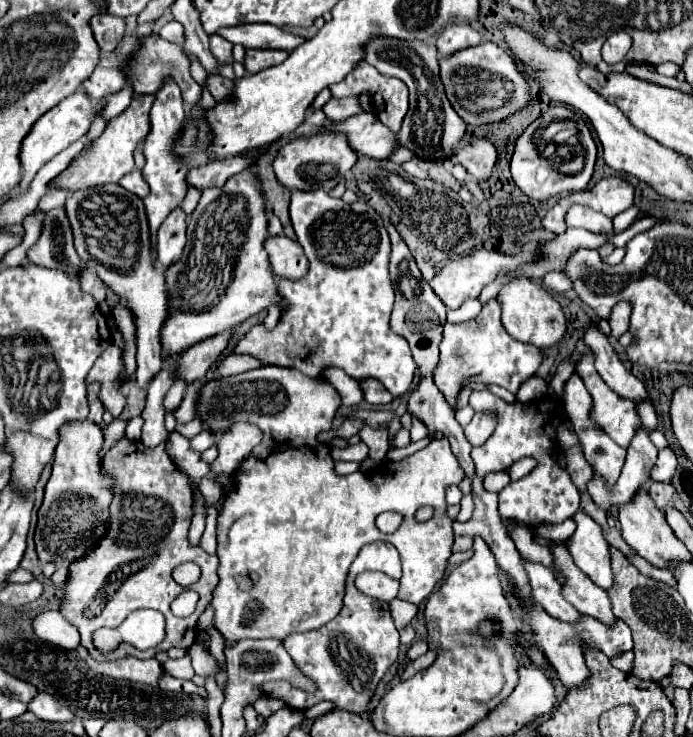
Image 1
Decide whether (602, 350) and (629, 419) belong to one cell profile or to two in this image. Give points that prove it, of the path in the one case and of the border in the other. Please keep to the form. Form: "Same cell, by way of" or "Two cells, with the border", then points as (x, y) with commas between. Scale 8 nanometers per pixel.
Two cells, with the border (590, 352), (594, 354), (596, 371), (604, 380), (604, 383), (614, 393), (620, 395), (620, 397), (625, 397), (637, 404)

